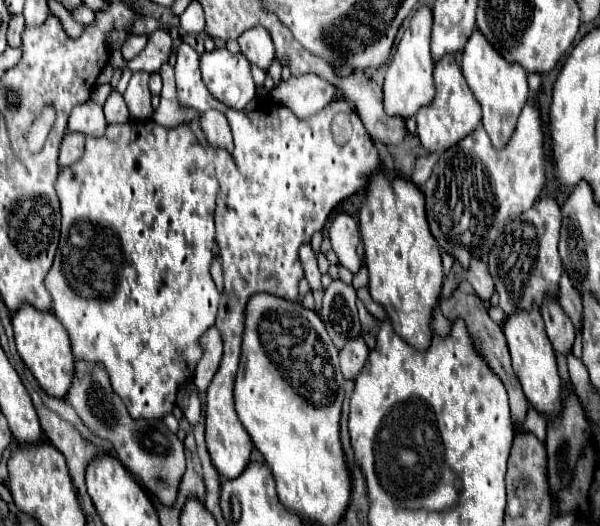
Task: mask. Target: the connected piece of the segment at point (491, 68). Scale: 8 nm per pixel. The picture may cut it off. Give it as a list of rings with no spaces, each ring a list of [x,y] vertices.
[[[475,29],[473,35],[469,37],[465,49],[463,49],[463,61],[461,61],[463,75],[467,79],[469,89],[473,91],[475,99],[479,101],[483,109],[483,127],[493,143],[495,149],[503,149],[509,141],[509,137],[515,131],[517,115],[525,107],[529,99],[529,89],[527,89],[527,71],[523,67],[505,63],[489,43],[485,43],[485,37]]]

